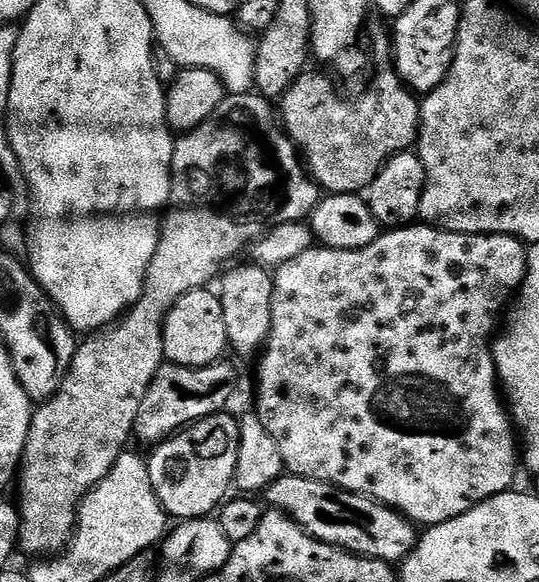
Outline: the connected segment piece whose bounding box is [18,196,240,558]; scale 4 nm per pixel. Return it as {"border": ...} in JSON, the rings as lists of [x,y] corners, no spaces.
{"border":[[[176,196],[176,213],[163,217],[160,240],[154,256],[150,258],[144,285],[135,304],[119,320],[85,335],[77,343],[76,353],[68,372],[60,381],[60,388],[33,411],[22,467],[18,472],[18,548],[21,553],[24,551],[28,556],[36,556],[32,558],[51,558],[67,547],[76,524],[76,513],[85,494],[104,479],[120,453],[129,447],[128,439],[133,439],[138,406],[142,406],[142,398],[146,398],[150,382],[165,363],[164,321],[169,309],[178,302],[178,298],[191,294],[195,288],[208,288],[211,280],[213,283],[217,279],[225,263],[224,252],[228,252],[228,244],[236,244],[236,240],[240,240],[240,236],[216,236],[216,232],[212,232],[212,236],[204,236],[204,228],[196,228],[196,224],[204,224],[201,217],[204,214],[200,212],[200,204],[192,204],[192,196]]]}

